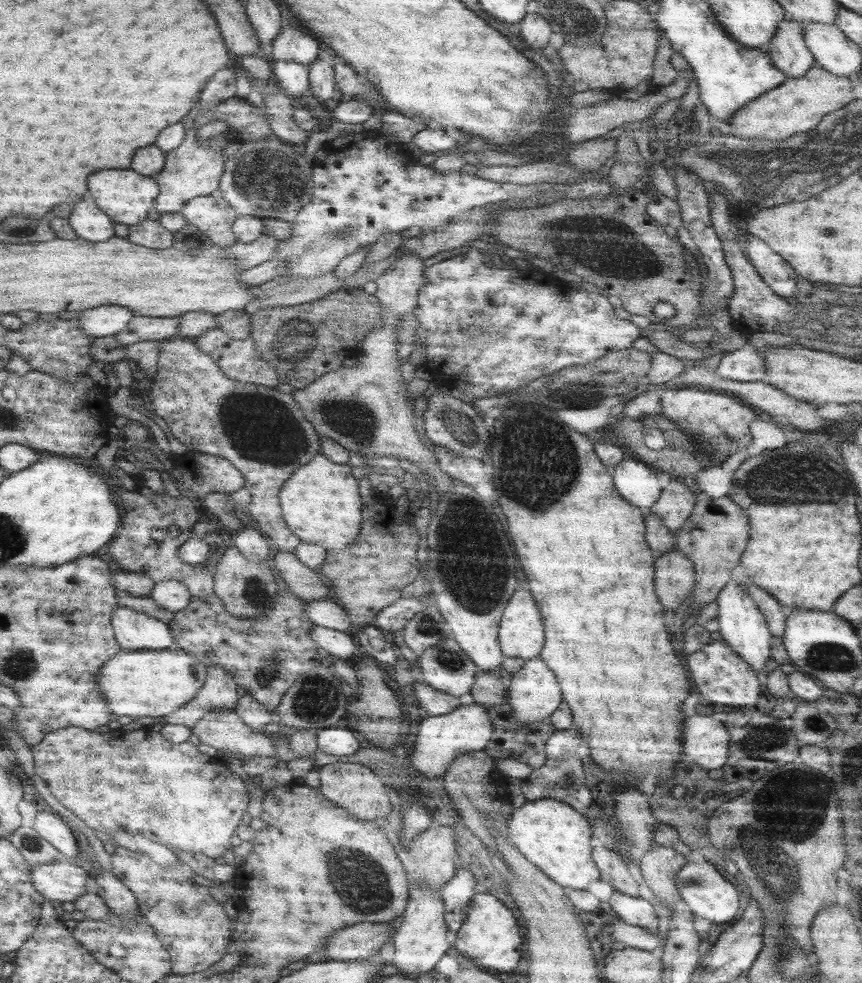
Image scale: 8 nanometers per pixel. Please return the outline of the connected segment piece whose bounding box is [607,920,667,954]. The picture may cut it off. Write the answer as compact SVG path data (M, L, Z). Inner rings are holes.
M621 920L611 922L611 926L607 926L607 932L611 934L611 938L615 938L615 942L619 942L617 944L619 948L637 948L637 950L643 950L649 954L665 948L665 942L667 942L667 936L663 936L659 932L649 934L643 928L625 924Z

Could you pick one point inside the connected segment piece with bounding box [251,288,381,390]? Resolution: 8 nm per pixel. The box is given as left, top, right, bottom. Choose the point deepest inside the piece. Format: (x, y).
(342, 319)

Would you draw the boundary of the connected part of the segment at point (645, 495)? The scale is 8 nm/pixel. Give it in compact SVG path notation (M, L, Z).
M629 458L619 462L611 472L611 488L621 500L641 508L639 512L643 516L647 516L647 510L653 506L661 492L657 484L657 472L639 460Z

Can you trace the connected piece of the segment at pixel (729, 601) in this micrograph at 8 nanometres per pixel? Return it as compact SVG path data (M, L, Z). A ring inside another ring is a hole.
M739 580L727 582L723 586L723 590L717 596L717 624L719 624L719 634L721 640L731 648L731 652L735 652L753 672L761 672L765 668L765 662L771 660L769 658L769 638L773 636L767 628L767 622L763 618L763 614L759 612L759 608L743 594L745 590L741 586L737 586Z

